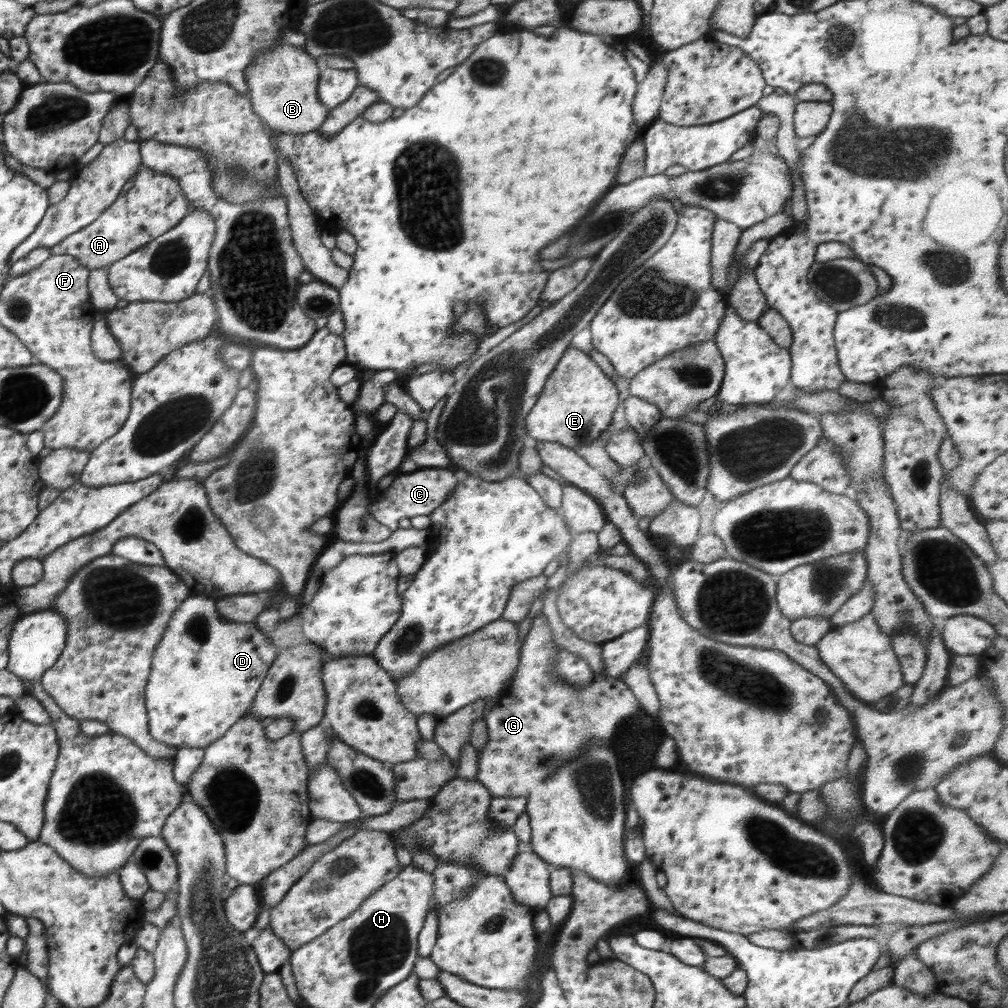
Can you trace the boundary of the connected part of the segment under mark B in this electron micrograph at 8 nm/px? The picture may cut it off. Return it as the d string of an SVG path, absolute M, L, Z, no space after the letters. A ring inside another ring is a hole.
M280 44L269 51L258 53L255 57L246 68L246 93L250 95L253 111L263 118L266 127L284 134L308 134L318 131L330 110L319 101L317 95L321 72L313 58L304 49L290 44Z

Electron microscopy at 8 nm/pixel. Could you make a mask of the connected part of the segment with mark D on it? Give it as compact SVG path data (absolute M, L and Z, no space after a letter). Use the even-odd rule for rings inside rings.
M190 594L184 602L174 611L174 615L170 617L170 623L164 631L162 640L154 649L154 678L150 679L150 690L145 690L145 702L150 702L150 733L153 739L177 748L186 748L187 746L197 746L201 750L209 744L216 742L247 710L252 706L252 701L269 671L272 661L277 657L276 648L281 642L276 641L270 636L266 636L254 622L250 623L234 623L226 621L218 609L216 600L202 596L201 594Z

